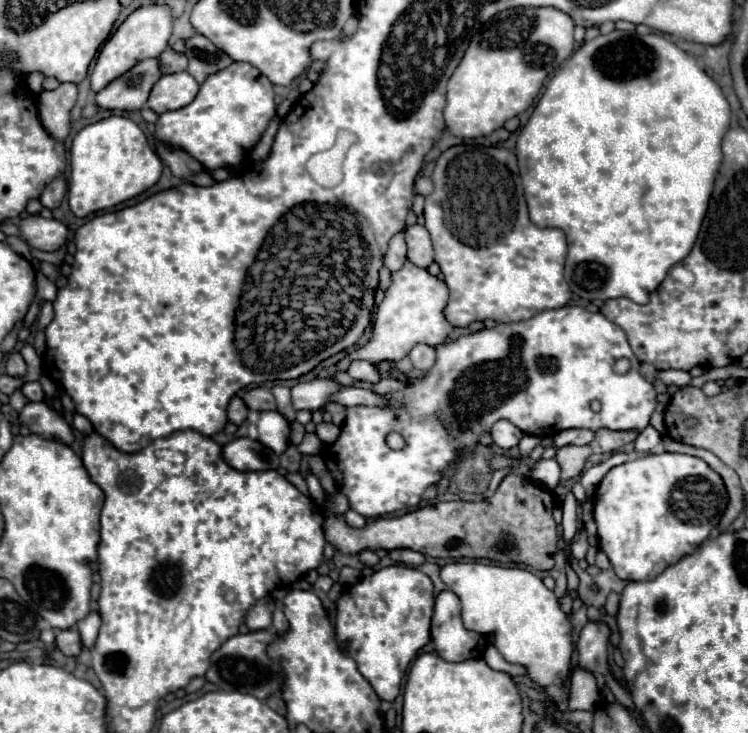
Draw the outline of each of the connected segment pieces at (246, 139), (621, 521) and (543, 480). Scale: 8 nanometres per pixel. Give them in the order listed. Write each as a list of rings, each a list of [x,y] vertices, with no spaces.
[[[234,62],[226,70],[208,76],[192,104],[160,114],[154,138],[168,148],[174,146],[186,150],[206,166],[206,170],[214,172],[218,168],[240,166],[246,154],[260,140],[274,114],[276,102],[272,82],[252,64]]]
[[[662,452],[662,454],[646,454],[640,456],[636,460],[624,462],[620,466],[614,466],[608,470],[608,474],[602,478],[602,482],[598,484],[598,490],[594,494],[594,520],[598,526],[598,544],[600,550],[608,556],[614,572],[618,578],[622,580],[652,580],[656,578],[660,572],[664,572],[670,564],[678,562],[682,556],[688,556],[692,550],[696,550],[710,534],[710,528],[718,526],[724,510],[728,506],[728,494],[726,494],[726,486],[724,480],[720,478],[720,474],[716,474],[704,460],[696,458],[696,456],[688,456],[688,454],[672,454],[672,452]]]
[[[540,460],[538,466],[530,472],[530,478],[548,490],[554,490],[560,484],[560,466],[556,460]]]

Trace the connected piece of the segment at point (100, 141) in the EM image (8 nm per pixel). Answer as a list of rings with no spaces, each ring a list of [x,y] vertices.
[[[108,116],[100,122],[88,124],[76,134],[70,148],[70,210],[78,218],[84,218],[136,198],[160,180],[162,168],[164,164],[156,156],[146,134],[132,120],[124,116]]]

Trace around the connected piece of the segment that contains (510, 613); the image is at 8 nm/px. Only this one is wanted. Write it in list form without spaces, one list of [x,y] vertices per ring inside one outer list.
[[[452,562],[440,572],[442,582],[462,604],[462,622],[468,630],[492,634],[494,646],[506,662],[524,664],[528,676],[544,686],[554,704],[560,702],[564,680],[570,674],[572,638],[568,616],[560,610],[552,590],[542,580],[522,568],[490,566],[480,562]]]

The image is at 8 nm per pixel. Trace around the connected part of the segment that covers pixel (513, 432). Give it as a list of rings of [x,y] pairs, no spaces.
[[[498,420],[490,434],[494,438],[494,444],[500,448],[514,448],[514,446],[518,446],[520,438],[524,436],[524,432],[520,428],[516,428],[514,424],[510,424],[508,420]]]

